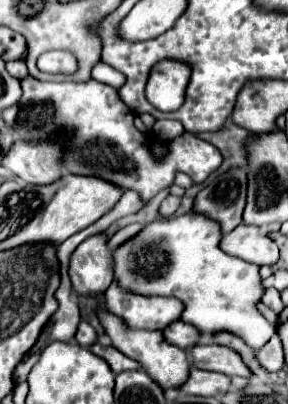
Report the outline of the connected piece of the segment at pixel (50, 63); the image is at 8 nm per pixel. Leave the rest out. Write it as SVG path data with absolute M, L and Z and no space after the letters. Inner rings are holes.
M57 50L49 52L47 56L43 54L39 58L39 68L43 72L61 72L61 74L73 74L77 70L77 58L73 58L71 52L67 50Z

